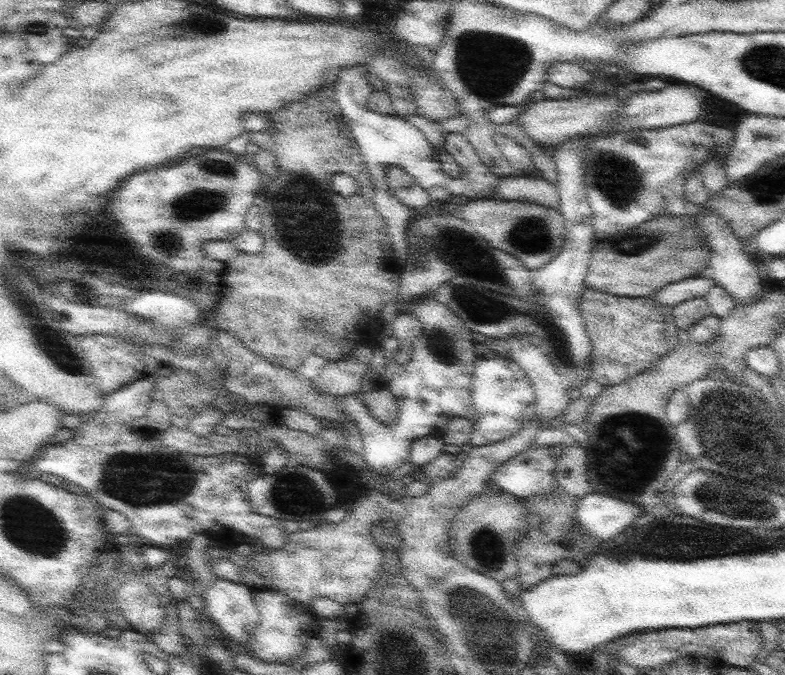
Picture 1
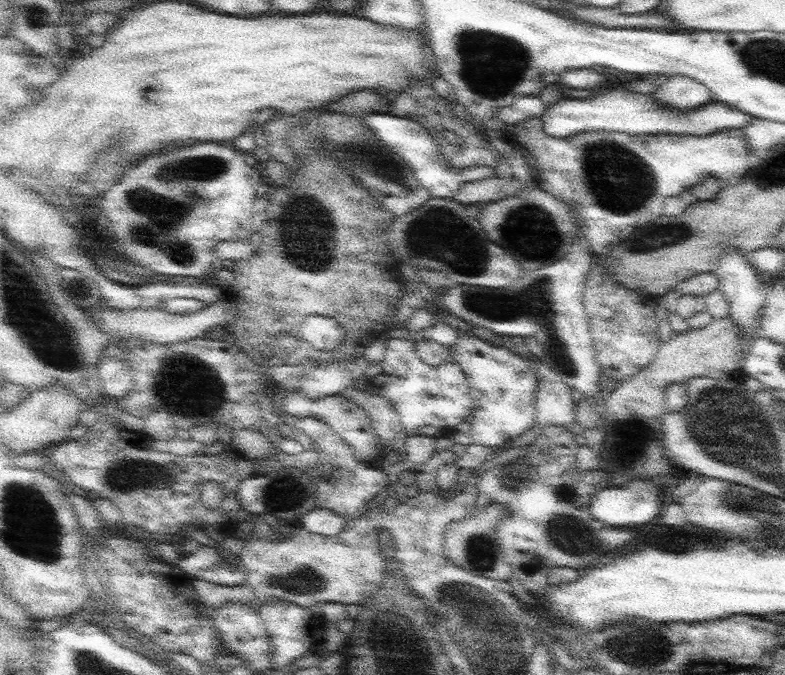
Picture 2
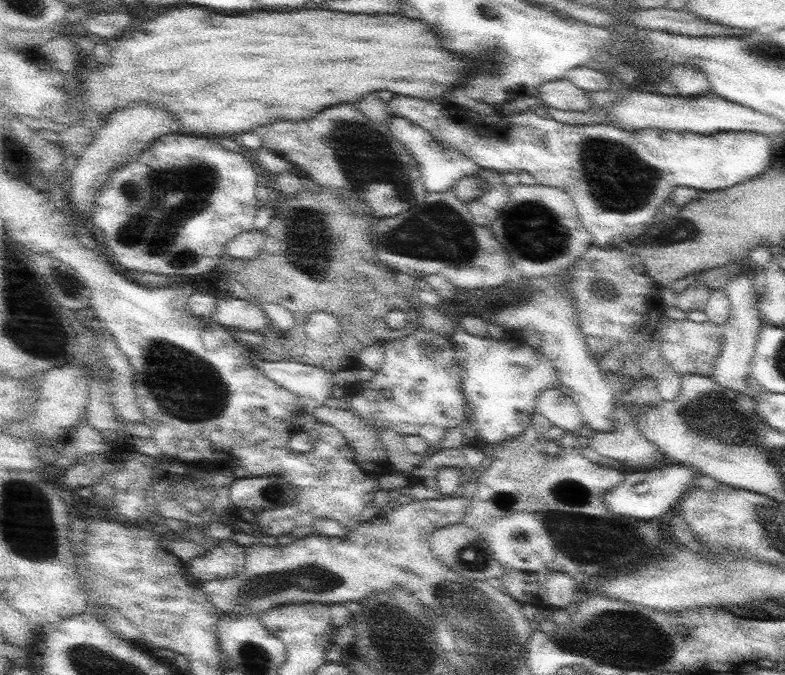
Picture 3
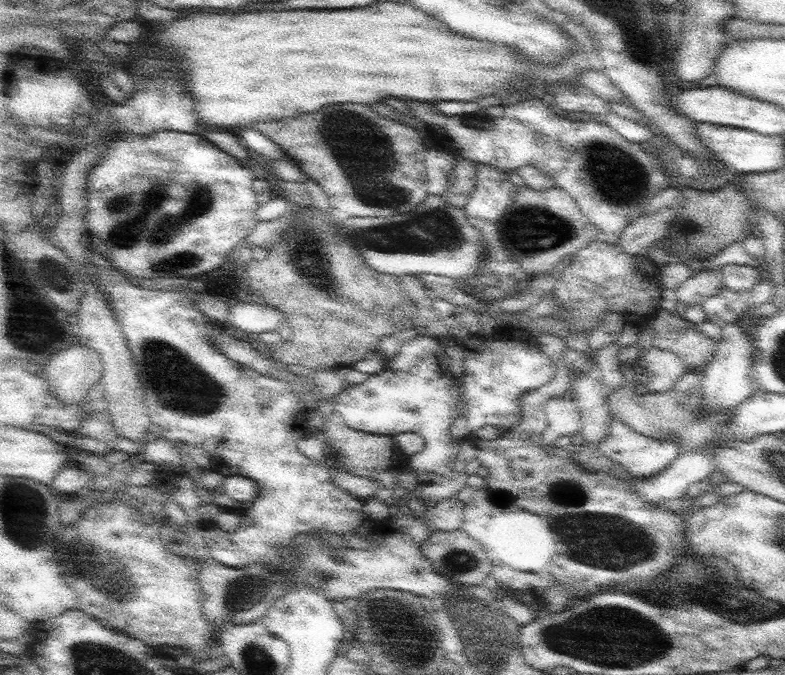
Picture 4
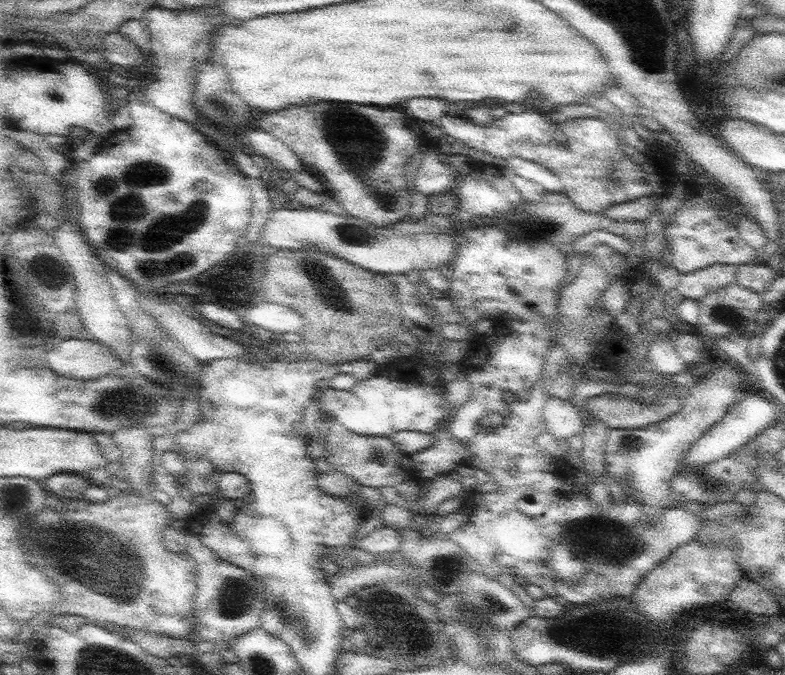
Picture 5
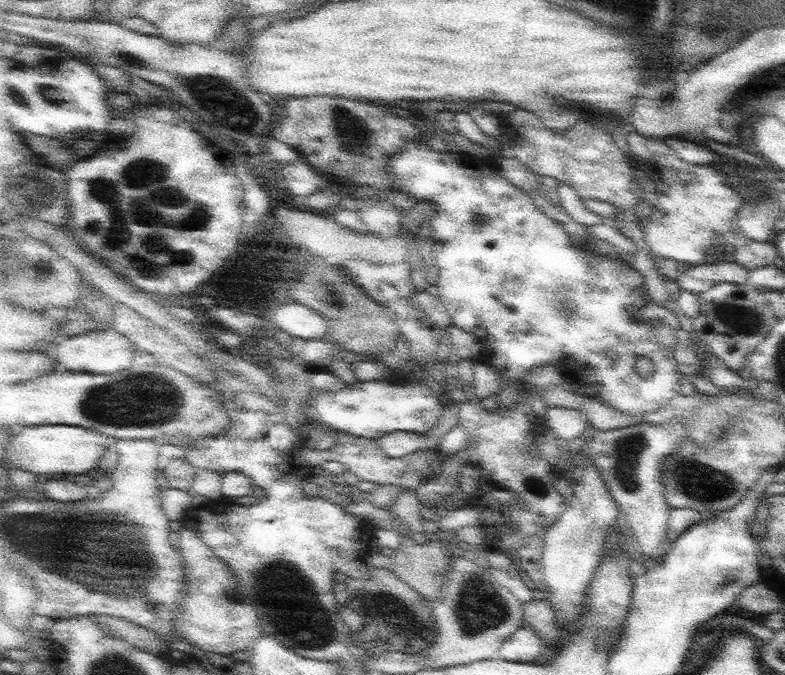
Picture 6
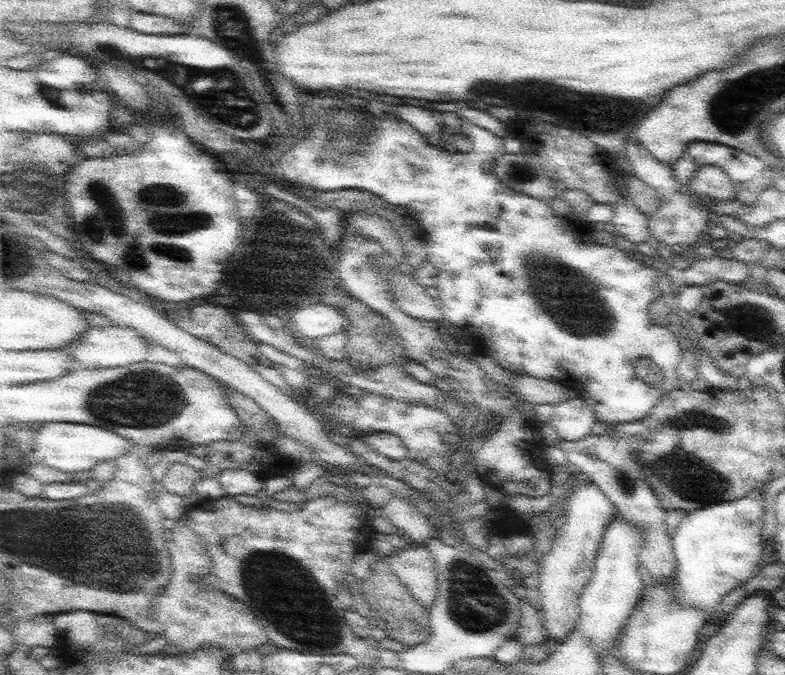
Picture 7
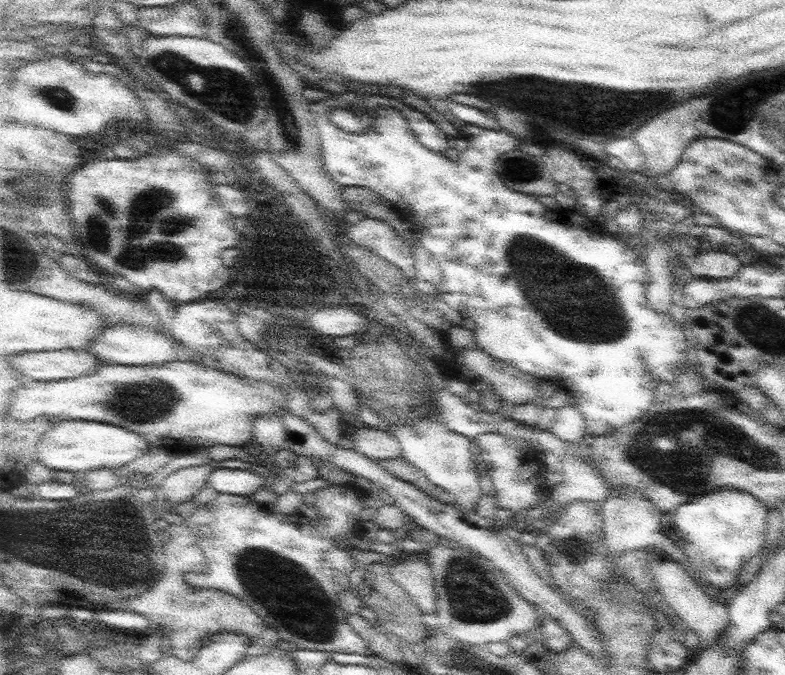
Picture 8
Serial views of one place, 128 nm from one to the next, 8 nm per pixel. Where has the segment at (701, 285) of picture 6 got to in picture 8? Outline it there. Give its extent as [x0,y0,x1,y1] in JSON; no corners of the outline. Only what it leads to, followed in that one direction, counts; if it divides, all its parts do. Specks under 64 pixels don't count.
[689,250,744,279]

